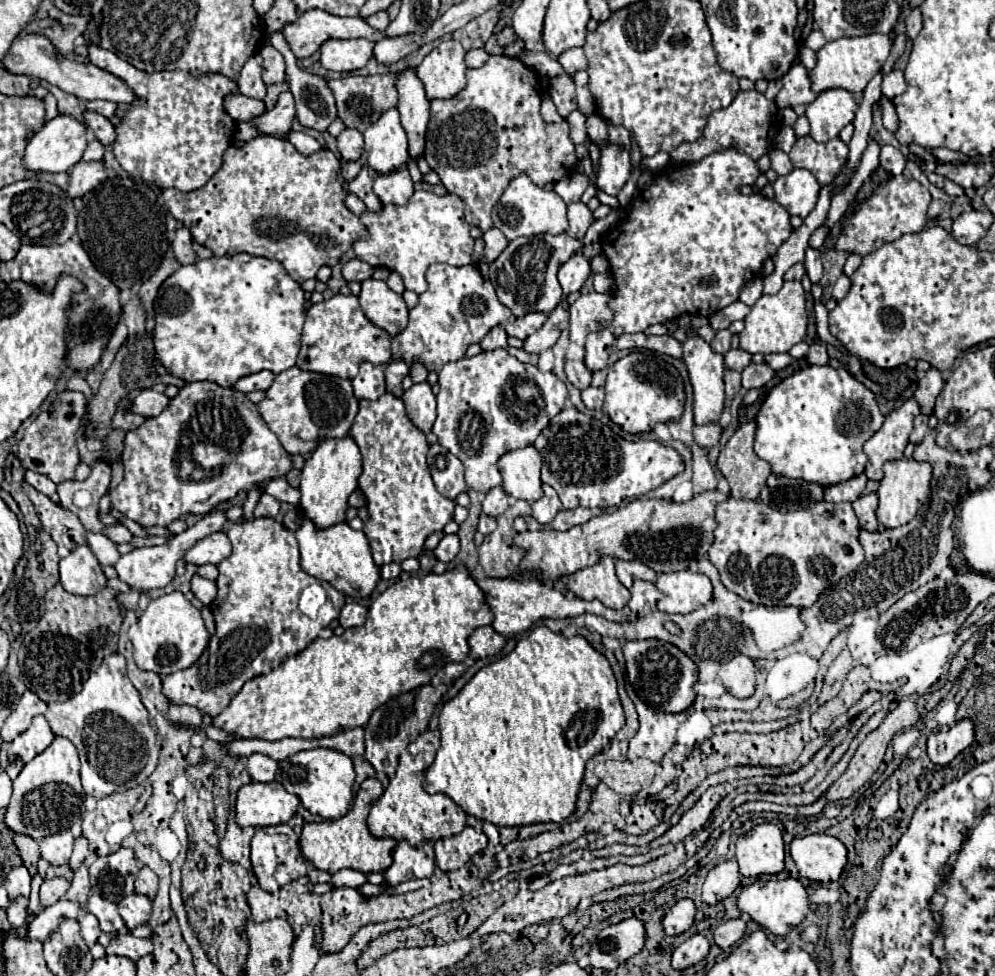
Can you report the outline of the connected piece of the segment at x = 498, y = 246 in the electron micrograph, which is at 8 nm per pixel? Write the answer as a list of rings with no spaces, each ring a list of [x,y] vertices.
[[[490,228],[482,238],[484,238],[484,254],[482,254],[482,264],[478,266],[480,266],[480,272],[486,276],[490,262],[494,262],[498,254],[508,246],[508,240],[498,228]]]

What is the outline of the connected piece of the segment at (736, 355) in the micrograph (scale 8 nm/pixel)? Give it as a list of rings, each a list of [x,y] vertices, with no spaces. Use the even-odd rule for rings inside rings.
[[[742,348],[730,350],[730,352],[724,356],[726,366],[728,366],[730,370],[736,370],[736,372],[742,372],[742,370],[750,364],[750,360],[752,360],[752,354],[746,352],[746,350],[742,350]]]

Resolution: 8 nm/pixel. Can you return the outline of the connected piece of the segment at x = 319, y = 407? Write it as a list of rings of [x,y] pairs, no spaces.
[[[294,366],[276,376],[258,408],[268,428],[290,454],[308,454],[314,452],[314,448],[326,438],[348,436],[354,416],[358,414],[358,400],[352,392],[350,380],[304,372]]]

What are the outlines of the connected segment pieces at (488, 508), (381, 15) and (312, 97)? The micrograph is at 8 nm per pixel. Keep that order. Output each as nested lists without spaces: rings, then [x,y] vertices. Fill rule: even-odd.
[[[498,486],[498,488],[492,488],[488,494],[486,494],[486,500],[484,500],[484,504],[482,504],[482,512],[484,514],[488,514],[488,516],[492,516],[492,518],[496,518],[496,516],[500,516],[506,508],[508,508],[508,494],[504,492],[504,488],[502,486]]]
[[[382,10],[382,12],[376,12],[376,14],[372,14],[370,18],[366,18],[366,22],[368,22],[370,26],[374,26],[376,30],[384,32],[384,30],[388,28],[388,24],[390,24],[390,16],[388,16],[386,10]]]
[[[282,32],[270,34],[270,44],[284,56],[286,60],[286,76],[290,92],[296,100],[296,118],[302,126],[314,128],[318,132],[326,132],[326,128],[336,118],[336,104],[330,88],[322,80],[322,76],[310,74],[306,70],[300,70],[296,64],[296,56],[290,50],[290,44],[286,44],[286,38]]]

